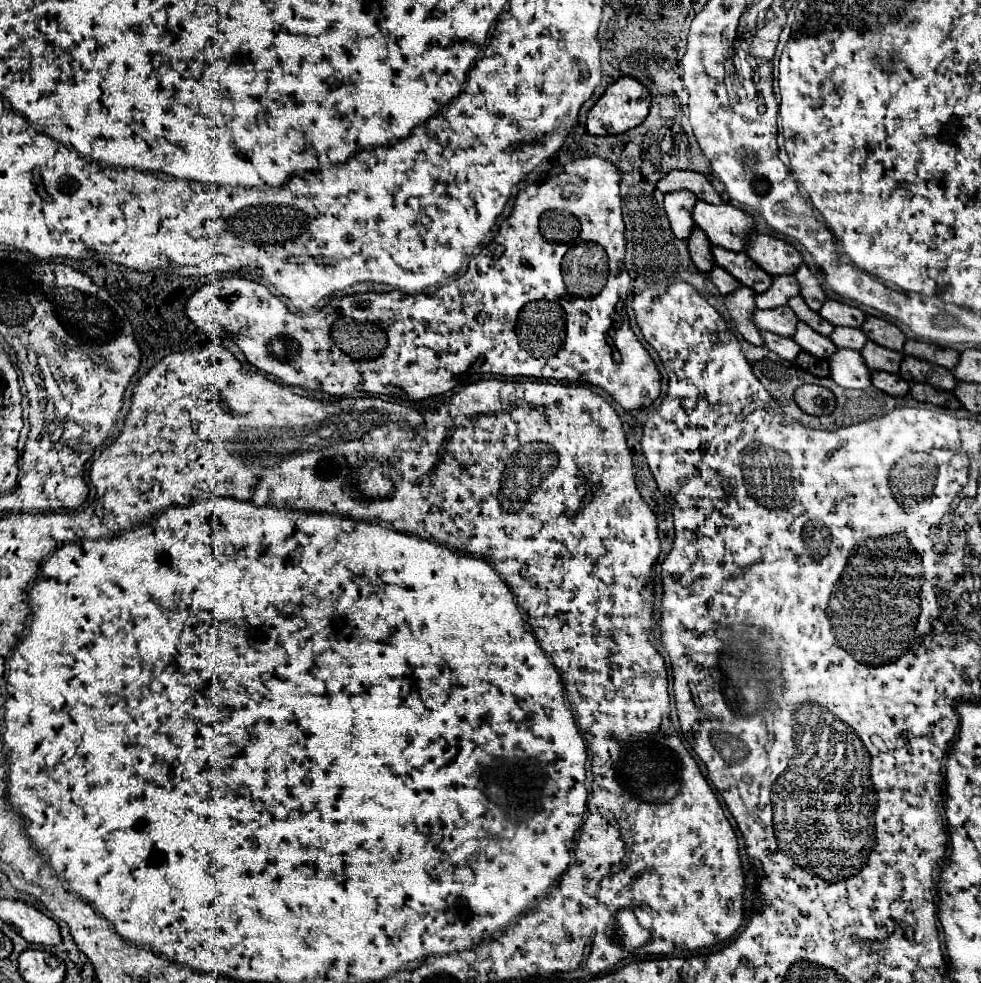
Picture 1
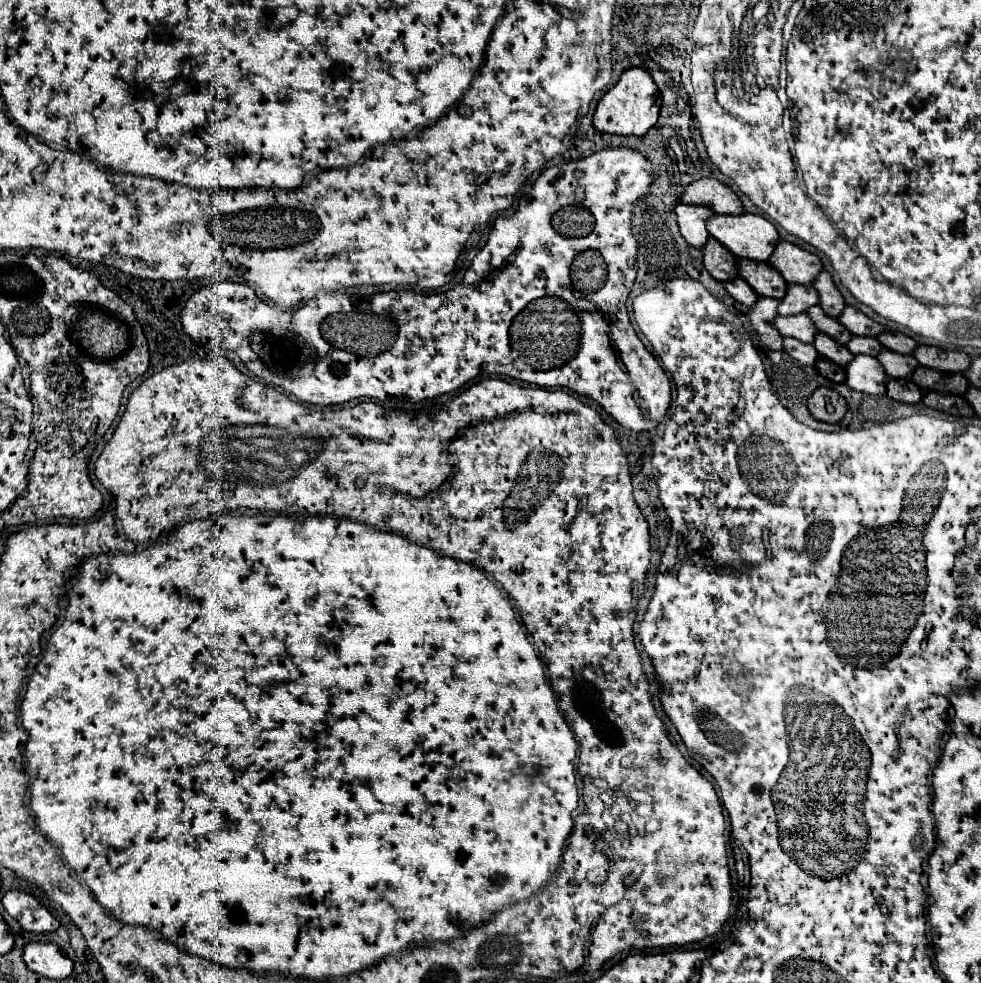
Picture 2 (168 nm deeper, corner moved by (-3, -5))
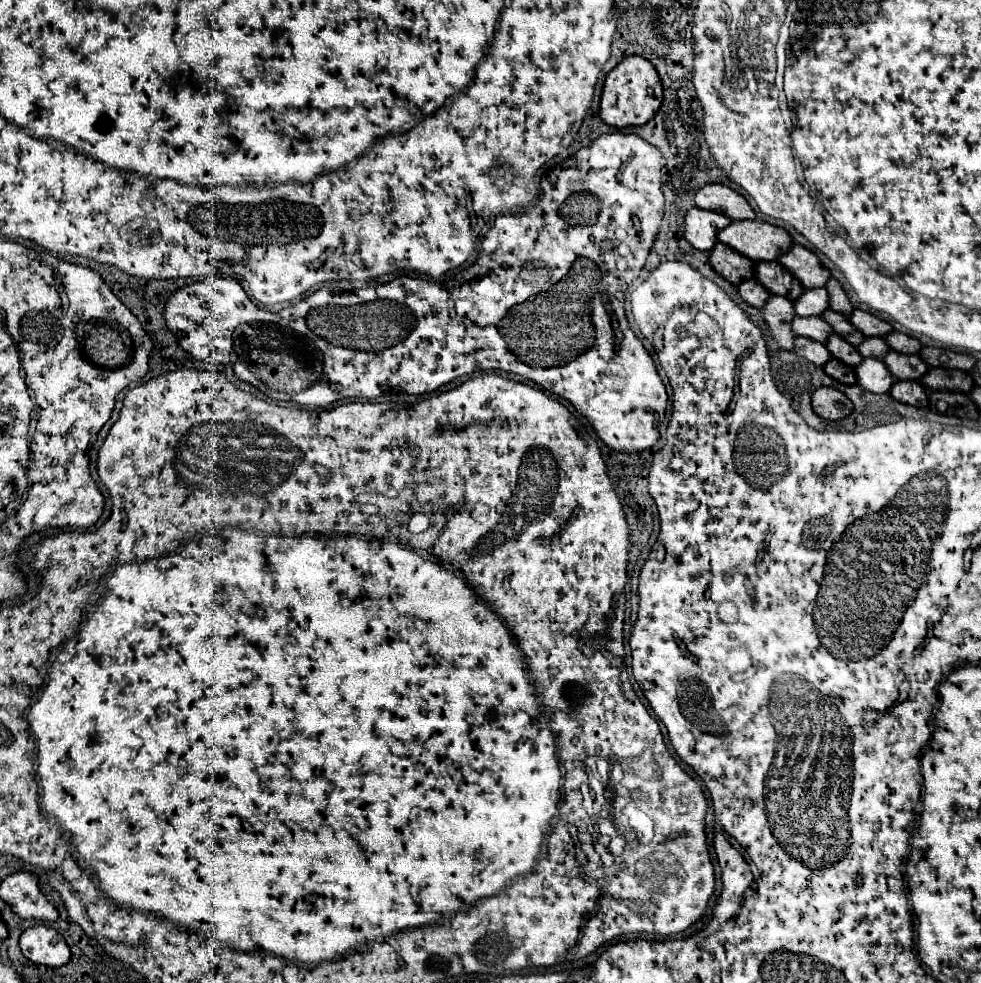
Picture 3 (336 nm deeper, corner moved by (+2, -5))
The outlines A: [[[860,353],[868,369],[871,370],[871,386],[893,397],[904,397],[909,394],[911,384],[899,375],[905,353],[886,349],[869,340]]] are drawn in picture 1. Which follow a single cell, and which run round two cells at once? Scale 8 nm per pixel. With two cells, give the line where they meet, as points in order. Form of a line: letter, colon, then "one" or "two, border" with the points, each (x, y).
A: two, border (871, 372), (874, 370), (886, 370), (898, 374)

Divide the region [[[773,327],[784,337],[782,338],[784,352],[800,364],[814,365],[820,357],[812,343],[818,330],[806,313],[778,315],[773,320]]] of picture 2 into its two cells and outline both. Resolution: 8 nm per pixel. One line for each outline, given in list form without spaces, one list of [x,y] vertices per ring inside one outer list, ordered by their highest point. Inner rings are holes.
[[[806,313],[790,316],[778,315],[773,320],[773,327],[781,336],[796,338],[803,343],[812,343],[815,333],[818,331]]]
[[[782,338],[782,350],[803,365],[814,365],[817,358],[820,357],[813,343],[803,343],[796,338]]]

